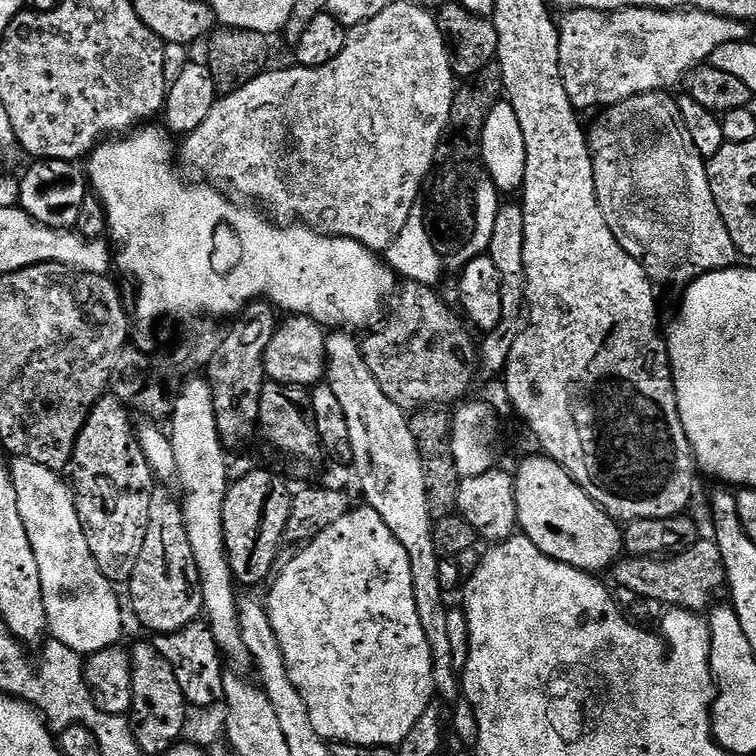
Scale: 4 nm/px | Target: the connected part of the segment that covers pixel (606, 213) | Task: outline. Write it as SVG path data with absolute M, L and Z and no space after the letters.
M647 92L626 98L617 104L609 104L607 108L599 113L600 116L593 122L592 128L587 129L588 149L592 151L592 165L594 166L594 190L598 198L598 206L602 210L602 218L606 218L606 226L610 226L610 234L630 254L630 258L637 260L646 270L646 274L654 282L660 280L664 284L687 285L707 272L717 272L723 268L731 268L737 263L738 253L730 238L730 230L726 230L726 222L722 222L722 214L716 205L714 194L710 190L710 178L708 177L708 166L702 154L698 154L698 146L694 146L694 138L690 138L690 130L686 130L686 122L682 122L680 105L677 97L663 92Z

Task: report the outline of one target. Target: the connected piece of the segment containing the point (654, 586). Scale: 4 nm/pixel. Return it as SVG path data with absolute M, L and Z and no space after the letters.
M711 538L697 540L694 546L690 546L690 550L679 552L676 556L621 558L613 563L610 575L618 587L625 588L626 591L633 592L644 600L657 600L660 604L668 604L664 606L684 608L697 614L703 613L717 599L716 591L719 588L721 591L726 584L722 554L716 541Z

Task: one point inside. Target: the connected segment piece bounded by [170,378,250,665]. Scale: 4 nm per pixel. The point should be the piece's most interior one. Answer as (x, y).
(201, 468)

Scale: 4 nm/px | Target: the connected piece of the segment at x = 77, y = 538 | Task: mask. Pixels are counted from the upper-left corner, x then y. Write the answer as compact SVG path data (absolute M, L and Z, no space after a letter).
M21 456L11 461L10 469L18 496L18 514L22 514L26 538L30 538L30 546L34 546L34 558L38 558L38 575L42 578L42 602L46 602L51 639L62 642L62 646L70 646L70 650L81 654L91 654L120 644L120 635L124 632L124 612L120 609L119 598L116 597L117 589L111 580L104 577L102 570L98 570L98 562L94 562L94 554L90 554L90 542L86 542L86 534L78 518L76 497L69 481L65 477L63 480L60 477L63 475L57 469L30 462L30 458Z

